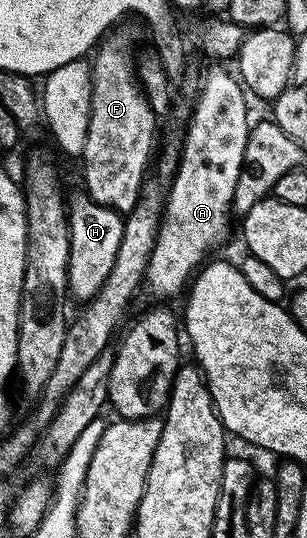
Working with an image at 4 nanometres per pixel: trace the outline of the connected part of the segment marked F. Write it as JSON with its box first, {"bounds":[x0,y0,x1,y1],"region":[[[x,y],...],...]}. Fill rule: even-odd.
{"bounds":[82,34,158,215],"region":[[[128,34],[107,35],[95,47],[96,59],[91,59],[92,99],[90,100],[90,120],[86,132],[86,148],[82,151],[84,158],[84,186],[89,198],[100,206],[116,210],[120,215],[131,214],[138,204],[140,195],[145,189],[144,173],[148,170],[148,161],[153,161],[152,141],[156,138],[156,121],[158,115],[152,110],[151,104],[138,81],[138,62],[132,59],[132,38]]]}

